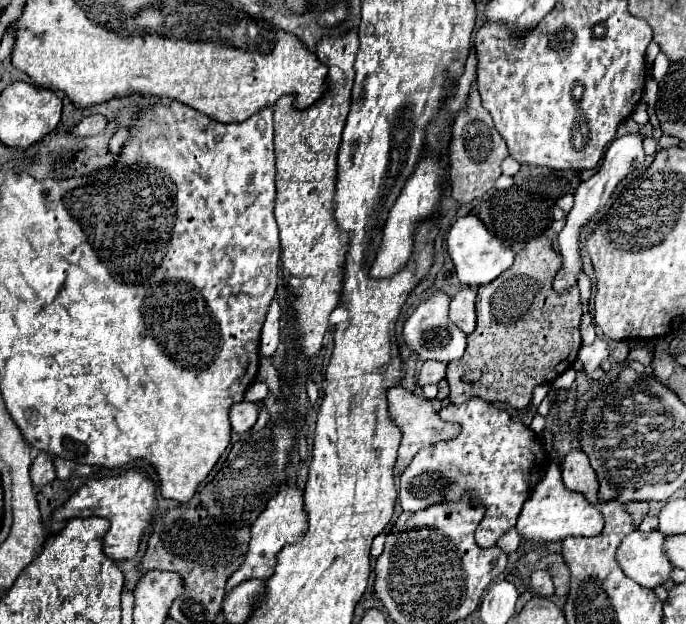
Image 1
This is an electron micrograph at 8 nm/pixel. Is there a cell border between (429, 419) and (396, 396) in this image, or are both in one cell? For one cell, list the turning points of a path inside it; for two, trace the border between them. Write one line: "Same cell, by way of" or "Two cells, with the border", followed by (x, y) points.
Same cell, by way of (412, 405)

